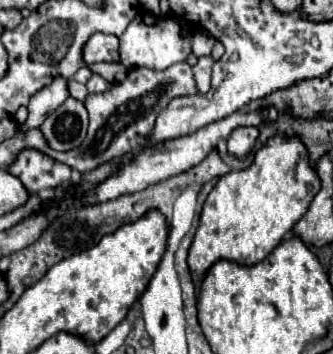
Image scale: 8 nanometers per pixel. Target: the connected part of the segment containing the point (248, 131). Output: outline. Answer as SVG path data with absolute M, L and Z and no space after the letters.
M240 126L236 130L232 130L232 134L228 136L228 152L234 154L236 158L244 158L250 148L254 146L258 138L258 128L254 126Z

